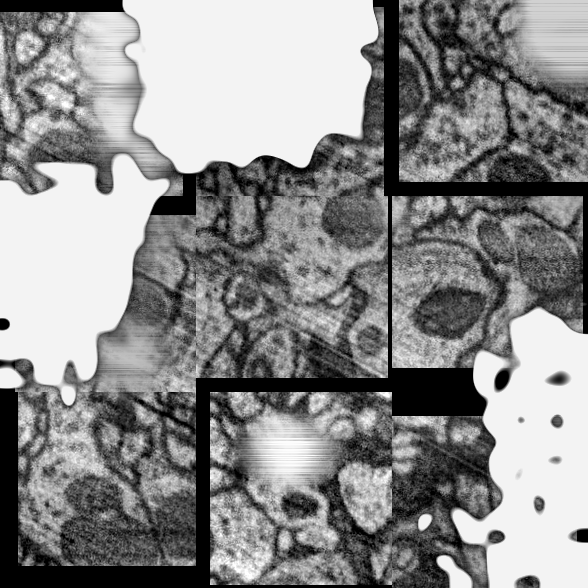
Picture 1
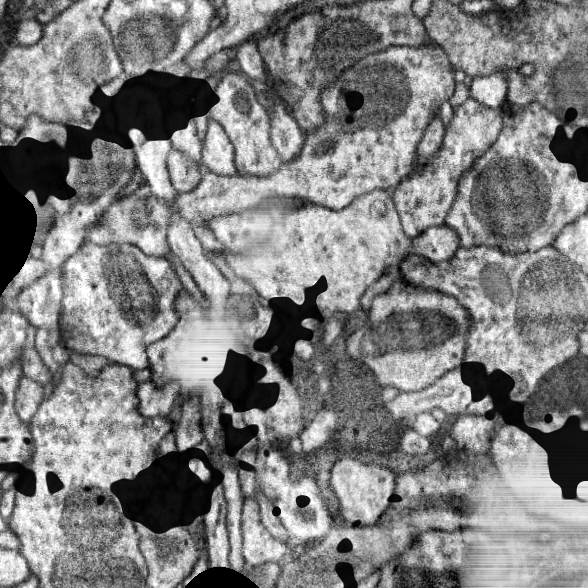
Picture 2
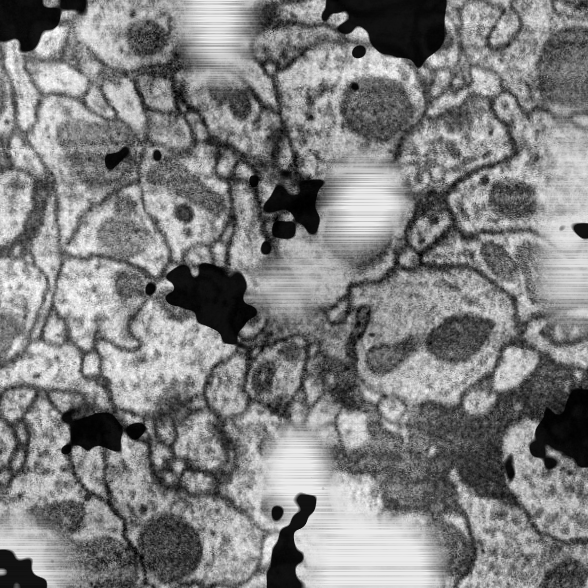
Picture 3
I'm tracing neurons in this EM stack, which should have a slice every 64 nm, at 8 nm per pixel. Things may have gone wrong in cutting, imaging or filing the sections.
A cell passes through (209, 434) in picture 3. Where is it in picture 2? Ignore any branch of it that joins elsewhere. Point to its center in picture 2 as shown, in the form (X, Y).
(189, 434)

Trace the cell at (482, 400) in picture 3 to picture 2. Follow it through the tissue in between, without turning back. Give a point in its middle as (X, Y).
(474, 434)

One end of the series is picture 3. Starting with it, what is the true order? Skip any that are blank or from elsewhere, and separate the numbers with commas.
3, 1, 2

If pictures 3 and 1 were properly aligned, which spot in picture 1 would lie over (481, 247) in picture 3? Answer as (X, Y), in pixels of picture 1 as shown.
(475, 223)

